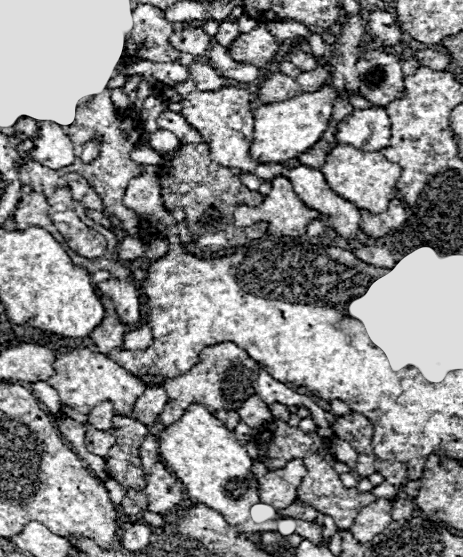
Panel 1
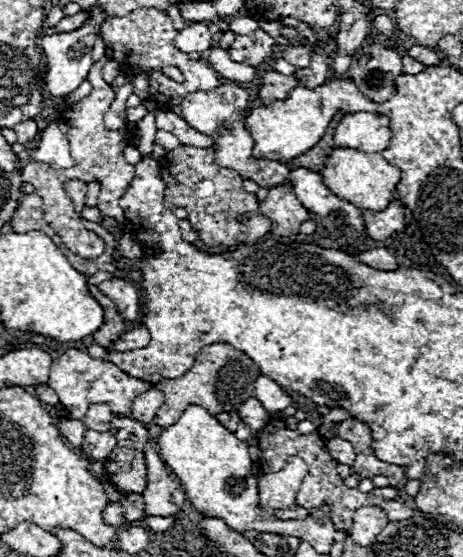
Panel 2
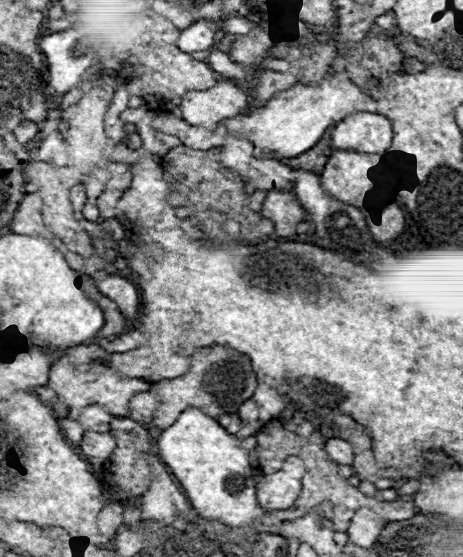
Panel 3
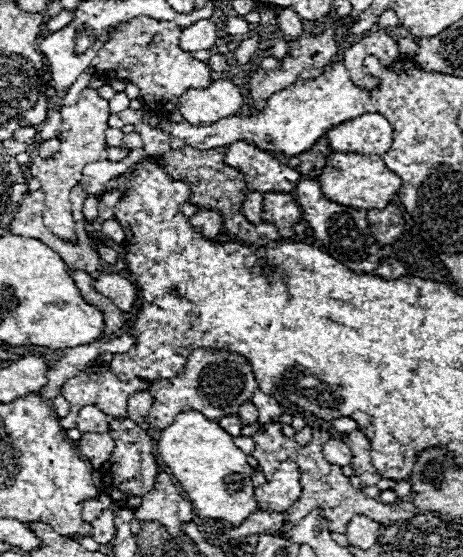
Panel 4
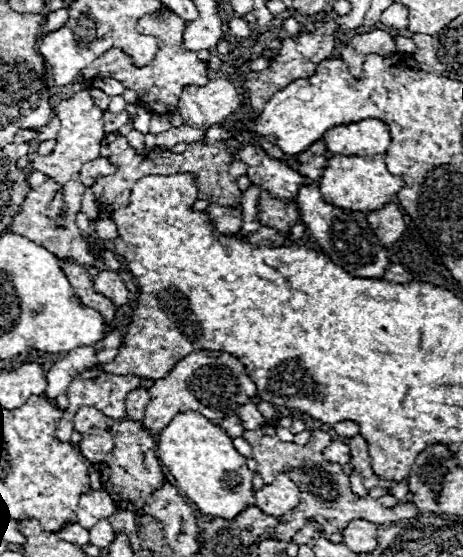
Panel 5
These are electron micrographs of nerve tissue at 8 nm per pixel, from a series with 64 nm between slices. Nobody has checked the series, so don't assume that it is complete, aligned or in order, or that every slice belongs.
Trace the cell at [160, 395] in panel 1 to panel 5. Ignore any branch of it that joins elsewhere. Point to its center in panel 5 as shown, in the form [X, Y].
[136, 404]

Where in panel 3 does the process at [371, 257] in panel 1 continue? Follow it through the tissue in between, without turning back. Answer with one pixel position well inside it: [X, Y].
[384, 264]

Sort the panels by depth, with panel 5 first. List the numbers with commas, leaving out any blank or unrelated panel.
5, 4, 3, 2, 1

